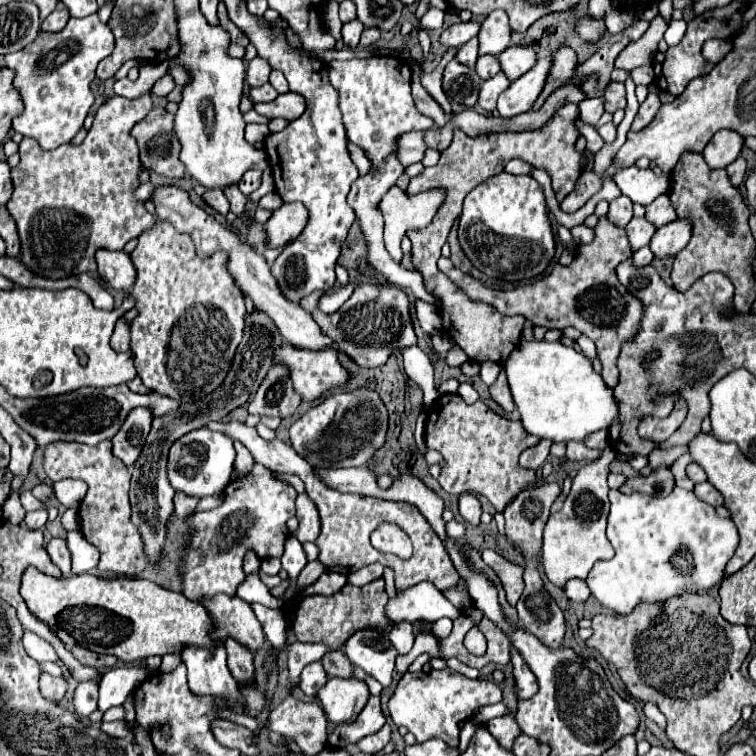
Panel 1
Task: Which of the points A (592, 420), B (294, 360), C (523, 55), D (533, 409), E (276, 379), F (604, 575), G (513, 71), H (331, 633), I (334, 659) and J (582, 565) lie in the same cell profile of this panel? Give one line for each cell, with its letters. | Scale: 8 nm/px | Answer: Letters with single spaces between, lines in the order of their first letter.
A D
B
C G
E
F
H
I
J

